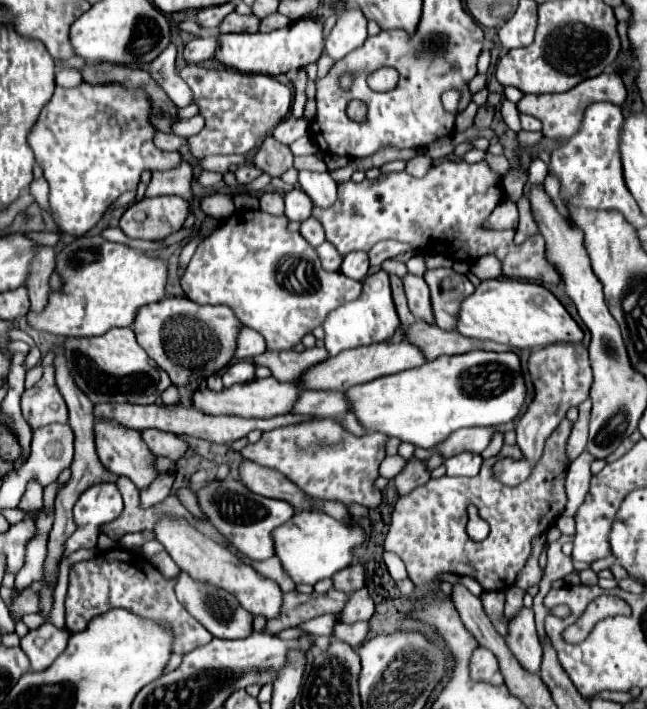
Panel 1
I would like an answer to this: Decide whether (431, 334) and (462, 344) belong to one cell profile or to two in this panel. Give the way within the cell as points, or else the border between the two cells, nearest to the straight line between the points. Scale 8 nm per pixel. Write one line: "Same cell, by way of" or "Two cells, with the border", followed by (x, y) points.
Same cell, by way of (447, 337)

